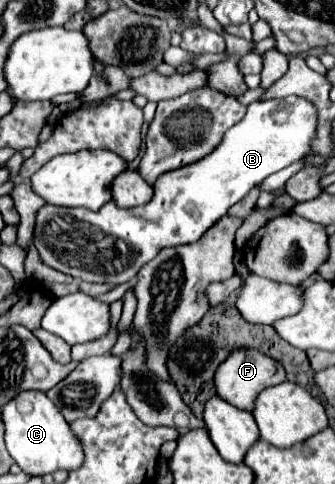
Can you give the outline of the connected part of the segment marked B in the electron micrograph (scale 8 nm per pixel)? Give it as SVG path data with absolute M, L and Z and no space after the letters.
M287 96L281 100L261 100L251 102L247 106L247 114L241 122L227 130L223 142L203 160L189 164L185 168L165 172L155 182L155 196L145 206L135 208L119 208L115 202L107 202L101 210L91 212L87 208L61 208L45 204L37 212L35 224L35 238L33 244L37 246L41 260L73 278L85 282L99 282L99 284L123 284L137 276L139 268L153 260L161 248L191 244L197 242L217 220L221 220L227 210L243 200L247 192L257 186L267 176L303 160L311 154L311 142L317 138L317 108L299 96Z

